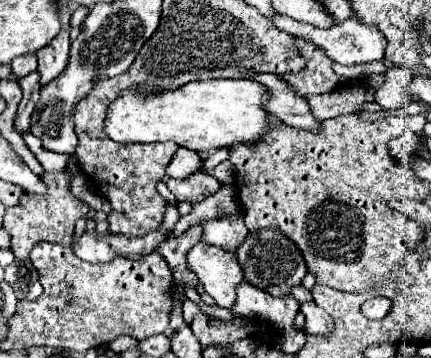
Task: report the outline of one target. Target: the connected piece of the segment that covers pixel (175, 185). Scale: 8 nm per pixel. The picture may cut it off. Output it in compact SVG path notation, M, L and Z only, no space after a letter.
M199 170L199 172L191 174L185 180L173 180L173 178L169 178L167 180L167 188L175 196L177 202L187 200L187 202L195 204L195 202L201 202L203 198L207 198L209 194L213 194L215 190L219 190L221 182Z

